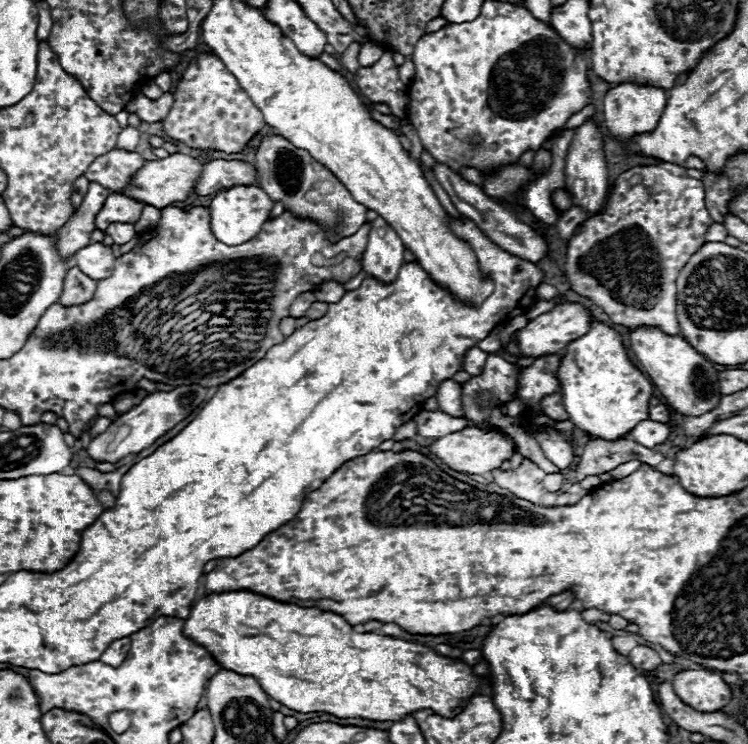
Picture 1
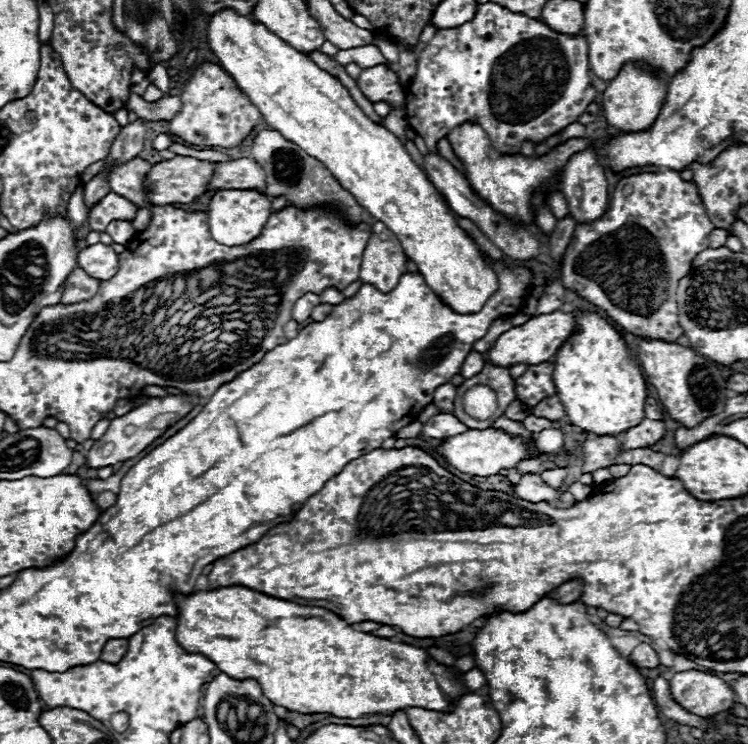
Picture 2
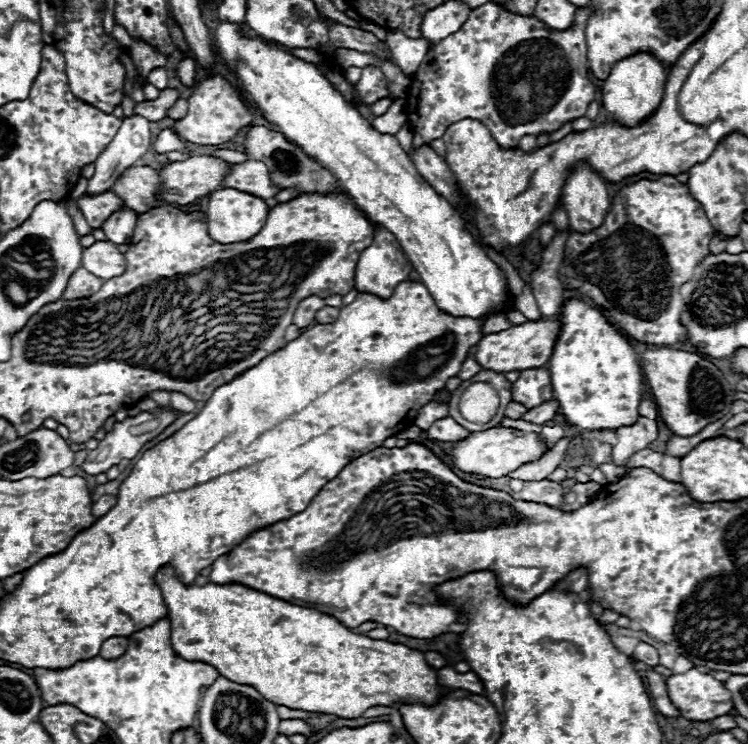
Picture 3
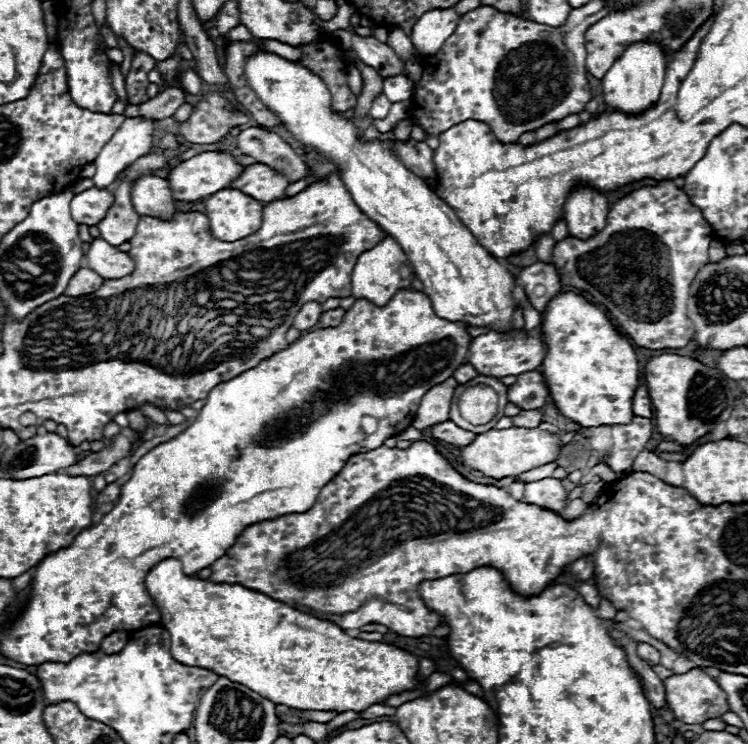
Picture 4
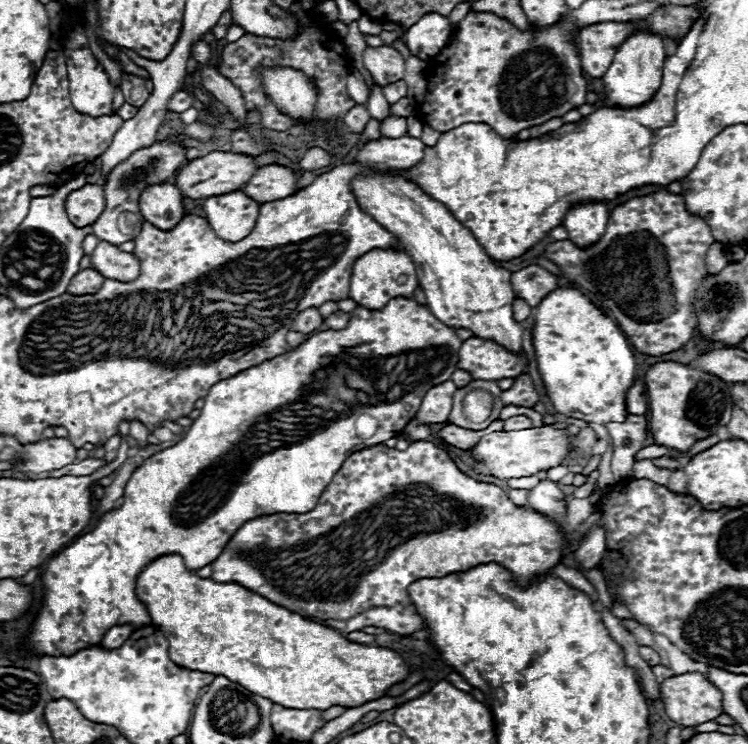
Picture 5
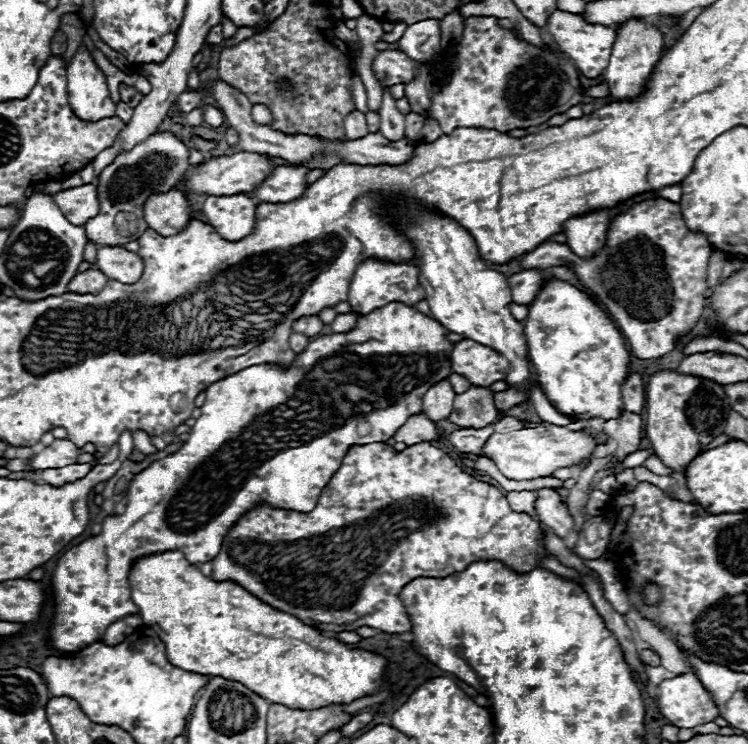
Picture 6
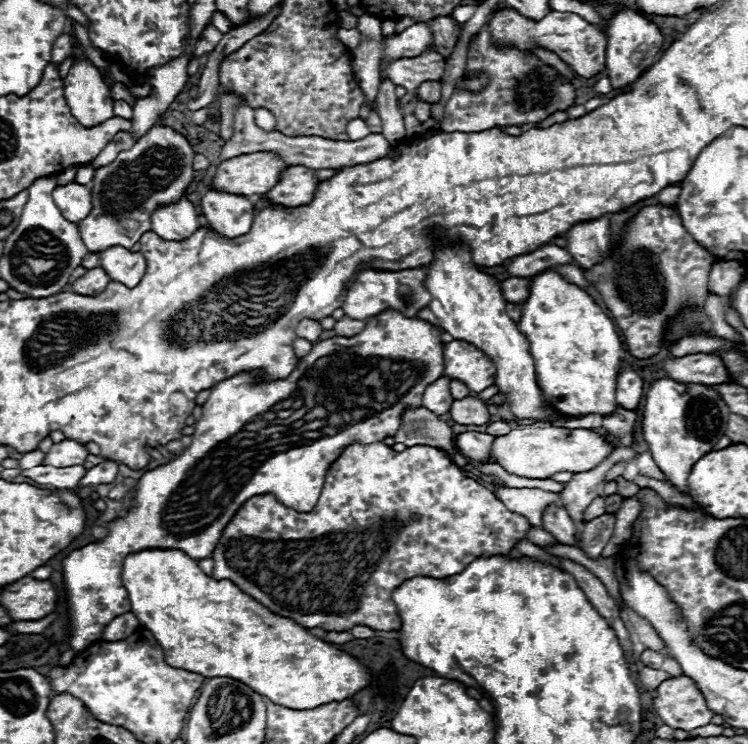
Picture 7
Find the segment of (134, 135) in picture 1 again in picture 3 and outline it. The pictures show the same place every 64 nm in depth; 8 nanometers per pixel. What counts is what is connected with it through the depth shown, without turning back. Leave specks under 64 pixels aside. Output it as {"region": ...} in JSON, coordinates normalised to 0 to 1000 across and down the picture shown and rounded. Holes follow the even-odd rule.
{"region":[[[190,156],[168,159],[152,188],[134,207],[131,218],[126,218],[128,234],[118,242],[115,261],[136,261],[147,255],[152,242],[171,223],[182,220],[193,204],[198,204],[201,194],[203,188],[201,188],[198,161]]]}

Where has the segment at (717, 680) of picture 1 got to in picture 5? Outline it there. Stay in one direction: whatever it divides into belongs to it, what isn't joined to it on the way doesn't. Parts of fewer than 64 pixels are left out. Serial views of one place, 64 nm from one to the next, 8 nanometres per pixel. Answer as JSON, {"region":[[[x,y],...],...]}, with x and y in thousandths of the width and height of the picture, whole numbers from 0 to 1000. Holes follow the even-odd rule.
{"region":[[[936,903],[890,911],[882,930],[890,960],[909,976],[933,976],[968,957],[963,927]]]}

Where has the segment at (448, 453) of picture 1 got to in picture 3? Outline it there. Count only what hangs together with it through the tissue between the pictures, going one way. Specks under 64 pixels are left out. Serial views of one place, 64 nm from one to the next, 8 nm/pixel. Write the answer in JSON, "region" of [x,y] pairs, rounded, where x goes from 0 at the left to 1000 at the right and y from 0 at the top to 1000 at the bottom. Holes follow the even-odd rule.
{"region":[[[666,573],[666,575],[647,578],[647,581],[631,581],[620,591],[607,594],[604,618],[618,634],[644,637],[652,642],[668,642],[668,640],[687,634],[693,626],[703,621],[719,618],[727,608],[733,608],[733,602],[727,599],[727,594],[719,589],[717,581],[698,581],[698,578]]]}

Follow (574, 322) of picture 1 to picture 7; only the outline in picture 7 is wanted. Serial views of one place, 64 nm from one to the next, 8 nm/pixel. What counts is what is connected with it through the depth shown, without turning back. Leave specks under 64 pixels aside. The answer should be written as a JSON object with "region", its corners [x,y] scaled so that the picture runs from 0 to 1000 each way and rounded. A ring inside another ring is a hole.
{"region":[[[599,460],[594,465],[594,492],[594,505],[618,511],[631,527],[644,527],[660,516],[660,487],[626,460]]]}

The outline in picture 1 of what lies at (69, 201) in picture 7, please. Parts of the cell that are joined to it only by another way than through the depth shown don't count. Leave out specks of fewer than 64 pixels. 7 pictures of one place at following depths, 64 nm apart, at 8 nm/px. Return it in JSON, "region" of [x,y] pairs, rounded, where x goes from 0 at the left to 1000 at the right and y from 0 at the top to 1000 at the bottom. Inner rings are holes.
{"region":[[[147,261],[128,290],[128,306],[142,309],[144,301],[152,301],[152,298],[182,301],[190,290],[190,282],[193,282],[190,272],[182,272],[163,261]]]}

